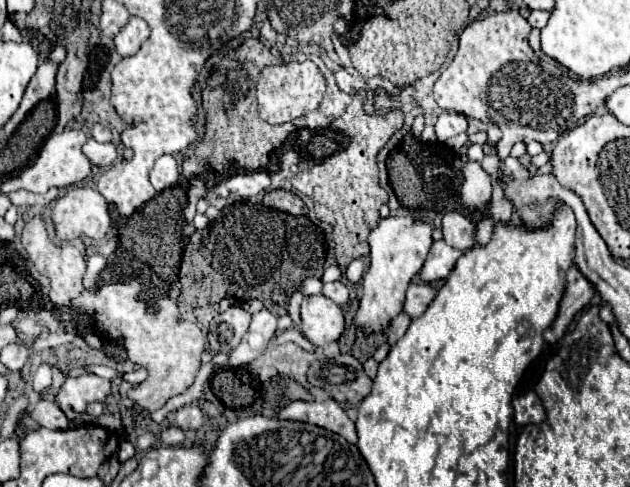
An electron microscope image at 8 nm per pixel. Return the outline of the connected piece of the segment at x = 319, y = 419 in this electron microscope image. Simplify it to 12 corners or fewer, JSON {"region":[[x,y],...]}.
{"region":[[334,399],[292,401],[278,419],[312,423],[356,443]]}

